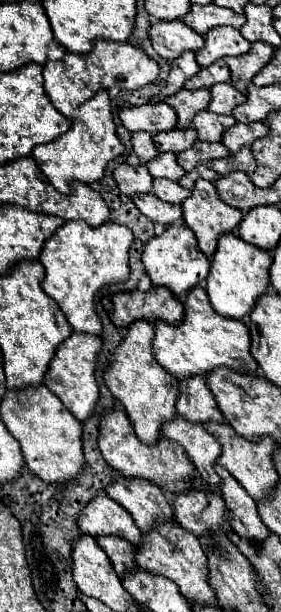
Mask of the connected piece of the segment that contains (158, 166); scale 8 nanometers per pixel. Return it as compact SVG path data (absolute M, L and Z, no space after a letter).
M173 153L157 155L157 159L151 159L147 163L147 169L149 169L151 177L165 177L165 179L173 179L173 181L179 181L185 175L183 167L177 163L177 155L173 155Z

